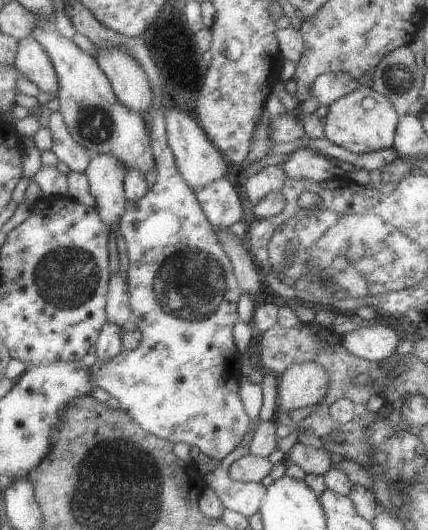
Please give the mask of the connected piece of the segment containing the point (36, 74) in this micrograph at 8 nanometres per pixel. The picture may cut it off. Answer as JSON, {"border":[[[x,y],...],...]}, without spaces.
{"border":[[[35,37],[21,39],[16,66],[21,73],[26,73],[34,83],[40,85],[44,93],[59,97],[60,75],[41,41]]]}

